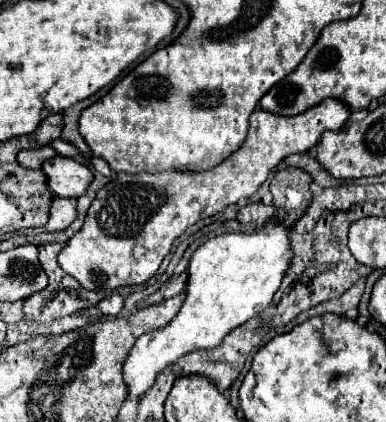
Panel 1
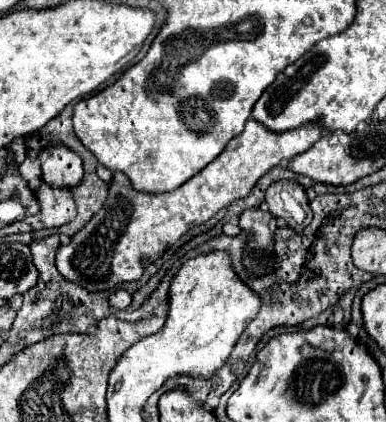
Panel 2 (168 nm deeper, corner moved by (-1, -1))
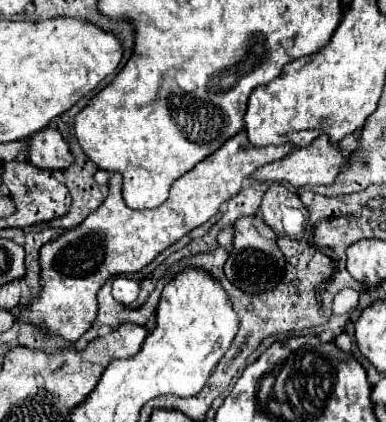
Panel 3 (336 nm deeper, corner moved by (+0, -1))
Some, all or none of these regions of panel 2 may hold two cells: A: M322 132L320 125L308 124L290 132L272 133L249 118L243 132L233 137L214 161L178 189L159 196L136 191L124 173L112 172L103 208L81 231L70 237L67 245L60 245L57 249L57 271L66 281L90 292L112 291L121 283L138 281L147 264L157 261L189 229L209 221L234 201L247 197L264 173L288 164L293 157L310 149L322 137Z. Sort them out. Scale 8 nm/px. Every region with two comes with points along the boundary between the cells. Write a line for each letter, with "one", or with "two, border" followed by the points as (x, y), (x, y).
A: one

